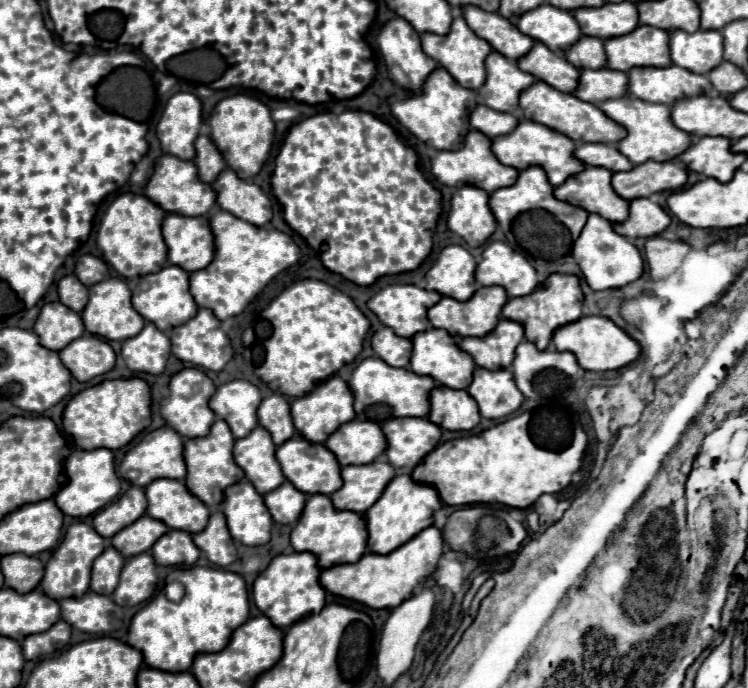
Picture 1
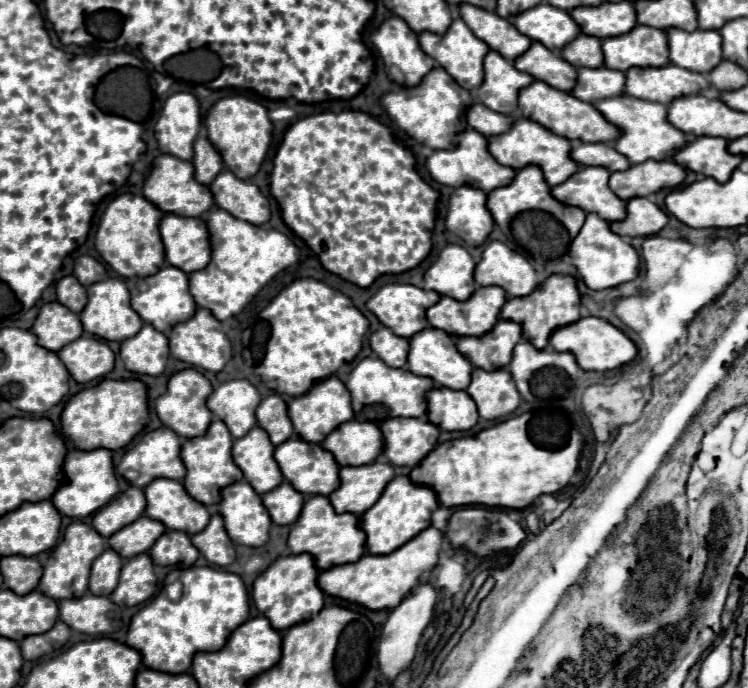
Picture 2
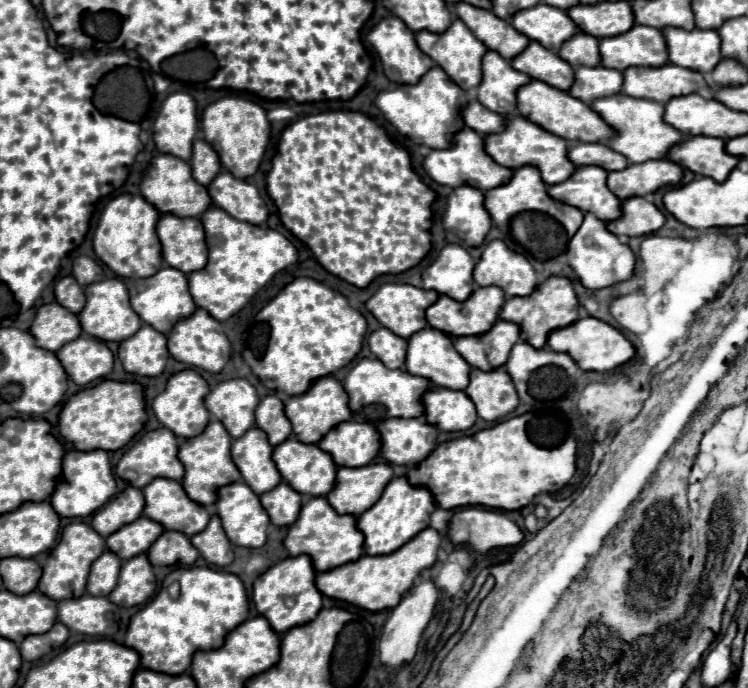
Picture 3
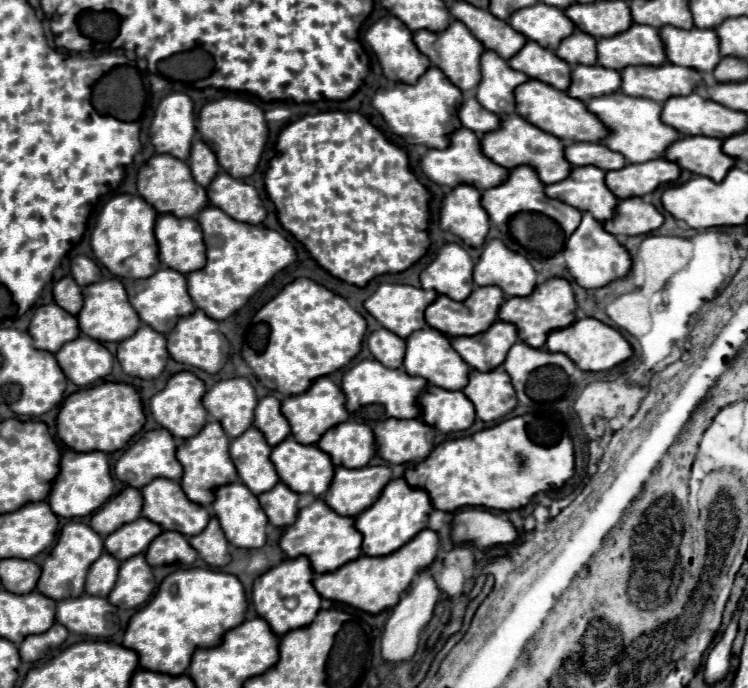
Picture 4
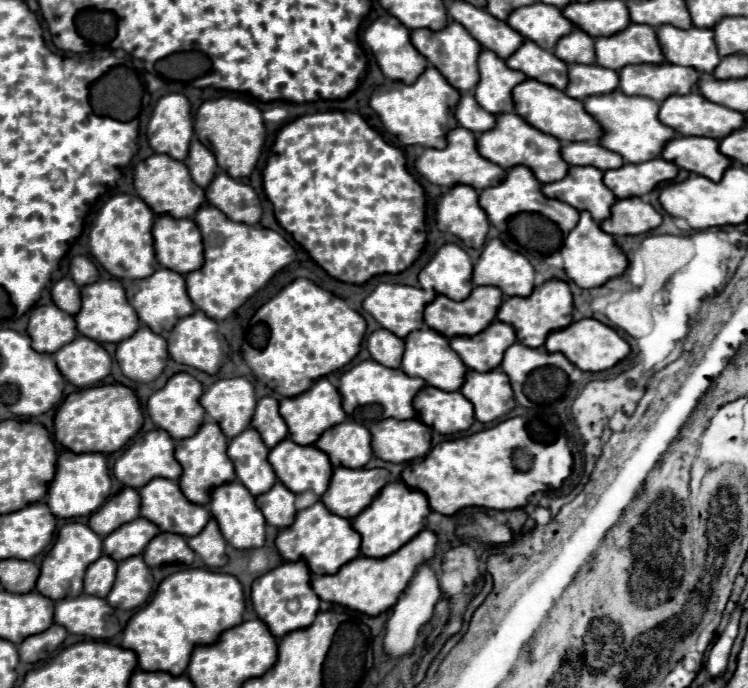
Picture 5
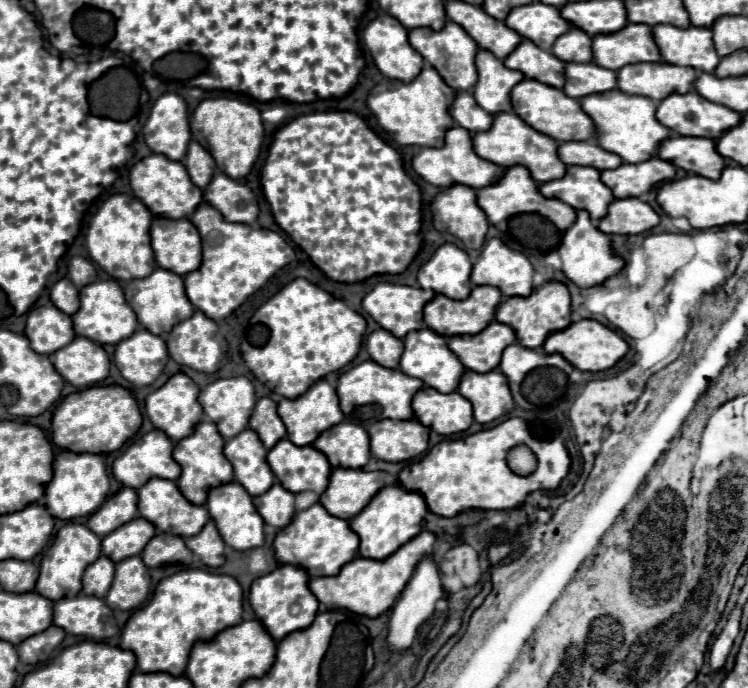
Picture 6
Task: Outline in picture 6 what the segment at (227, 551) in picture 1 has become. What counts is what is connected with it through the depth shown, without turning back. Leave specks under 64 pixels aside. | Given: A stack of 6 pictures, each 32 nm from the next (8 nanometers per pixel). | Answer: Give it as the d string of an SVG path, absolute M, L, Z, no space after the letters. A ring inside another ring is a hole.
M210 520L200 534L186 538L186 546L200 556L200 560L210 566L210 568L218 568L224 564L224 540L214 524L214 520Z

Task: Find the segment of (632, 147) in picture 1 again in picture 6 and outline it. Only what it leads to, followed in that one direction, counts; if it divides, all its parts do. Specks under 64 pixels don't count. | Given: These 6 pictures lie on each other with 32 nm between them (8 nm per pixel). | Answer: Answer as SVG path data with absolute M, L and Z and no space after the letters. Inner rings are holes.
M618 88L602 94L590 94L580 100L582 110L596 124L596 142L608 150L618 154L624 162L644 162L658 154L660 144L672 134L670 128L664 128L656 120L656 104L646 96L628 96Z

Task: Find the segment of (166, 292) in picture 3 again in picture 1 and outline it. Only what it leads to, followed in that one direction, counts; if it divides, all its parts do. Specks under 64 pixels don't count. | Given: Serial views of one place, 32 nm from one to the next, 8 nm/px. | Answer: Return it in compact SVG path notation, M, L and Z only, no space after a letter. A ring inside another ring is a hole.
M166 266L160 272L148 274L139 278L129 279L128 285L132 292L132 306L138 310L138 314L156 324L160 330L168 330L176 324L184 324L184 320L190 320L192 316L196 316L198 306L190 294L190 284L188 284L190 274L184 272L180 266Z

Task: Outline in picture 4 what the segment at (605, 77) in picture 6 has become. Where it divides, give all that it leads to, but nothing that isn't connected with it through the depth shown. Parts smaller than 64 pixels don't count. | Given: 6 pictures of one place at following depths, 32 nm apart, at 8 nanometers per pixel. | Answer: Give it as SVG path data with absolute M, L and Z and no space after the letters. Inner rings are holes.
M576 66L572 68L572 84L568 94L582 102L596 96L606 96L620 90L620 72L602 66Z

